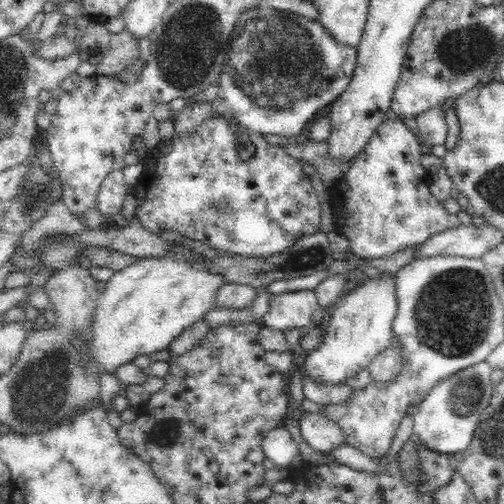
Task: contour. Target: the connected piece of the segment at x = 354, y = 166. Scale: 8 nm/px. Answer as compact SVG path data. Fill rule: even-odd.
M384 120L373 136L370 137L364 150L357 154L352 160L352 164L344 168L344 172L337 182L338 198L338 223L340 234L345 236L350 242L351 251L359 260L374 260L382 258L393 252L404 250L415 244L426 242L433 234L438 234L444 230L450 230L460 226L460 220L456 214L446 212L430 192L432 178L430 172L422 166L422 144L418 142L416 134L406 126L402 120Z

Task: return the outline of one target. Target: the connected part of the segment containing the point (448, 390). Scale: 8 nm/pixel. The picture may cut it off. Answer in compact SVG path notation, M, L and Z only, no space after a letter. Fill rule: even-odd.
M486 362L460 370L429 393L413 415L413 433L418 441L439 454L450 457L468 450L479 423L479 414L490 404L492 390L492 368Z

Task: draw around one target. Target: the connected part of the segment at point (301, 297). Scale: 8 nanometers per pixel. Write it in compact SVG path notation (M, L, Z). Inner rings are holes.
M297 290L272 296L270 310L264 316L264 326L284 331L309 329L321 317L314 290Z

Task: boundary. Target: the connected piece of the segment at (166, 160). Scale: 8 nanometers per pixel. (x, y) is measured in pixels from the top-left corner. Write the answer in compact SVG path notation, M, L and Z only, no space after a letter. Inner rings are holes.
M224 113L208 115L203 119L202 124L200 124L194 132L184 133L183 135L174 133L172 138L168 138L168 140L162 139L158 142L156 148L147 154L144 172L136 184L136 208L133 214L146 232L155 234L156 236L166 234L166 232L174 232L174 234L180 234L180 236L184 236L184 238L200 240L200 242L204 242L208 248L218 250L218 252L230 252L230 254L240 256L259 257L270 256L271 254L280 252L287 246L292 246L301 236L314 234L320 230L320 203L318 203L318 198L312 188L310 176L304 173L302 165L300 165L300 160L290 156L290 153L286 152L286 146L266 143L262 133L256 130L249 130L249 128L243 126L243 124L235 122L232 117L226 117ZM241 134L249 136L250 142L252 142L256 148L256 152L254 152L252 158L247 160L243 160L239 157L235 147L235 142L240 138Z

